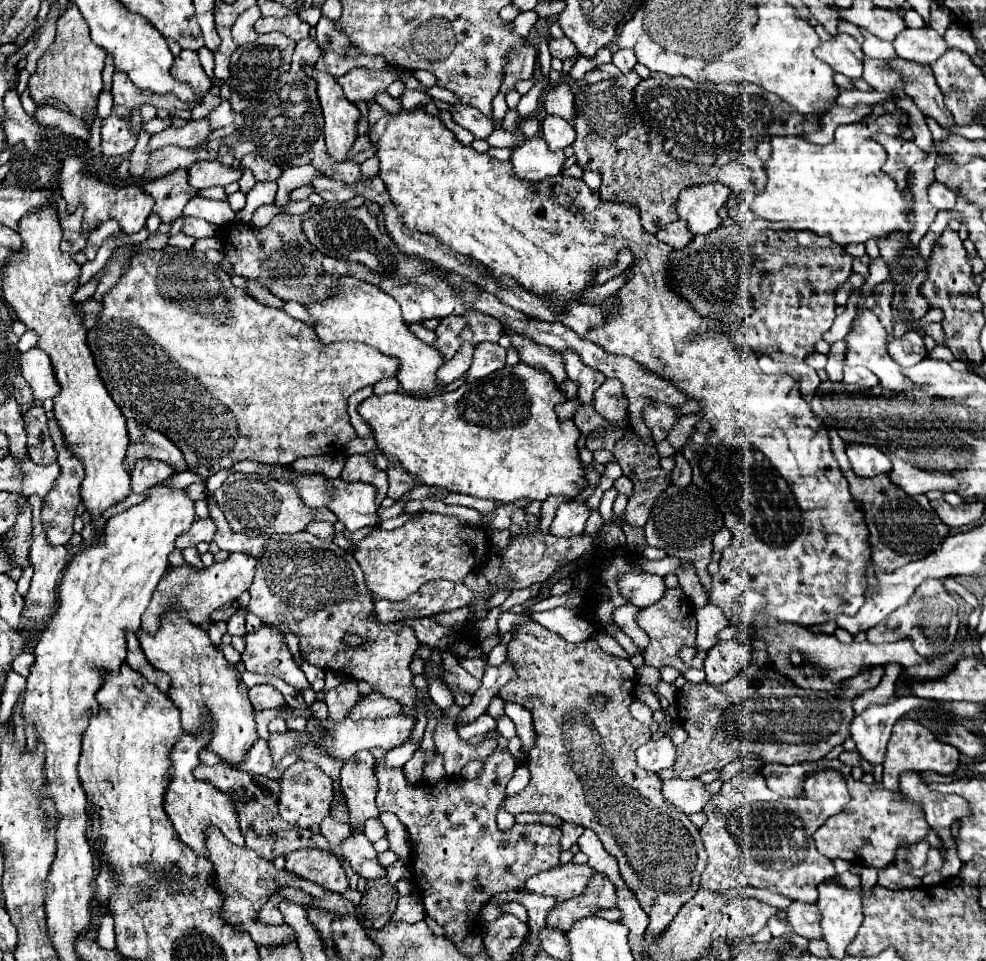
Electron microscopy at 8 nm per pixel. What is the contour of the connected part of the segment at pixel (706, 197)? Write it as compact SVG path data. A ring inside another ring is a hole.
M718 183L692 185L680 191L674 209L688 223L692 235L706 235L720 227L718 209L728 201L730 189Z

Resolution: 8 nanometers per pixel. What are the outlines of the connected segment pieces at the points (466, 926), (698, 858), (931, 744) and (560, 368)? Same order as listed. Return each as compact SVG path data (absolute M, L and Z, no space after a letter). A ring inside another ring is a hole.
M496 747L494 753L484 763L480 775L474 781L464 781L460 777L442 779L428 789L422 789L422 783L408 785L402 769L386 767L384 759L376 761L376 777L378 777L378 797L376 805L380 811L390 811L400 817L402 825L406 825L412 843L412 859L414 859L414 883L422 891L422 901L426 913L444 927L446 937L452 943L462 941L476 923L478 911L490 897L502 891L520 891L524 881L542 871L554 869L560 865L560 837L562 831L558 827L548 825L514 825L510 831L500 831L496 825L498 807L506 799L506 785L514 775L516 759L508 749Z
M532 619L520 625L512 635L512 641L508 643L508 663L514 665L516 677L500 689L500 697L504 701L514 701L532 713L536 743L526 759L532 775L530 783L520 793L508 797L504 809L512 815L524 811L552 813L562 821L592 829L600 837L604 849L618 861L622 879L648 913L650 925L646 937L648 941L654 941L670 925L678 909L700 889L706 851L698 827L688 815L674 809L674 805L662 797L660 777L636 763L634 751L650 739L650 727L638 723L630 715L630 703L634 701L636 689L636 669L628 659L604 653L596 639L568 643L558 633L548 631ZM594 695L606 697L606 705L596 707L592 703Z
M902 717L898 721L898 725L894 725L892 739L886 749L886 757L884 757L882 764L882 783L886 789L894 791L894 779L904 769L932 769L940 775L946 775L946 773L952 773L958 767L958 763L960 763L960 753L954 747L936 739L930 733L930 729L926 725L922 725L920 721L910 719L910 717Z
M504 327L504 333L510 335L510 341L514 345L514 349L518 349L520 353L520 361L526 361L528 365L532 367L542 367L546 369L556 383L562 383L566 381L566 373L564 373L564 363L562 363L562 357L550 349L550 347L544 347L540 343L534 343L534 339L530 337L524 337L524 335L518 335L518 333L512 333Z

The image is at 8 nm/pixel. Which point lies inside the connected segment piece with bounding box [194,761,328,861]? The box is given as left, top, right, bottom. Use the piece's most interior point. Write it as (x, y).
(256, 798)

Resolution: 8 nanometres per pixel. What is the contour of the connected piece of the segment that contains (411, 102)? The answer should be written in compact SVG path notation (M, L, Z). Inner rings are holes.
M406 89L406 91L402 93L402 97L400 97L402 109L414 109L416 105L428 105L428 103L432 103L430 95L426 95L426 93L422 93L422 91Z

